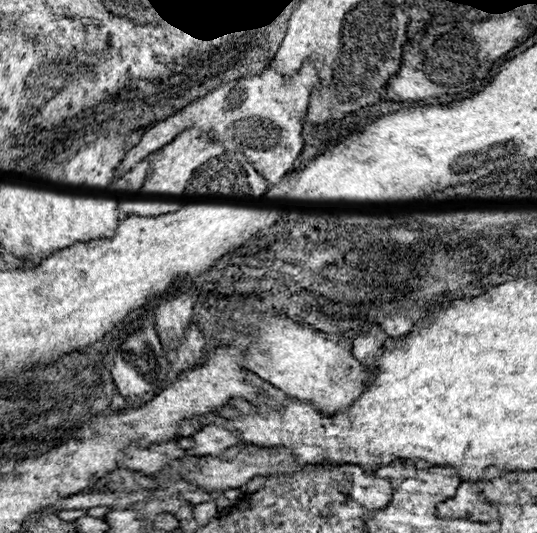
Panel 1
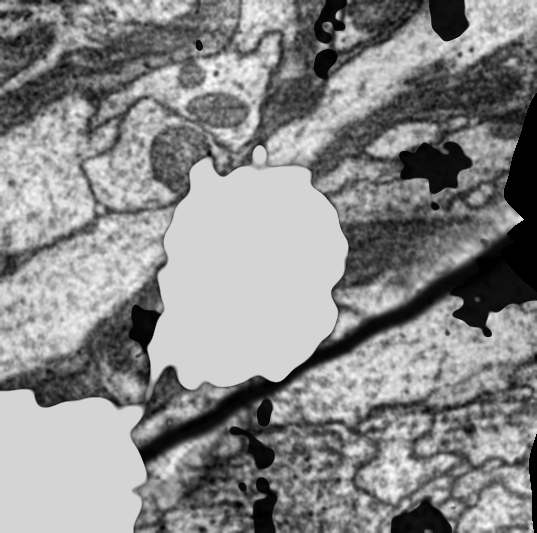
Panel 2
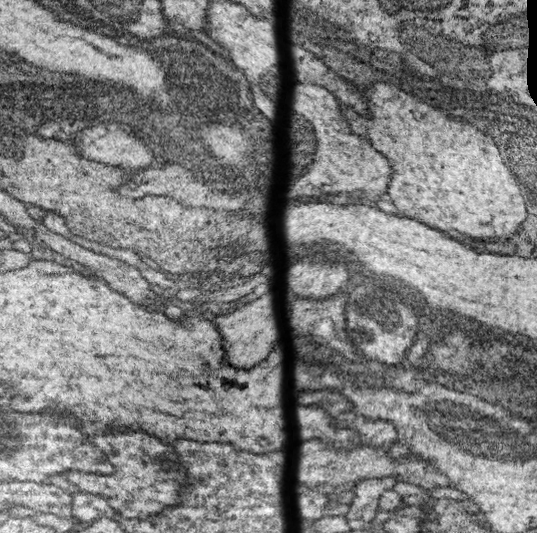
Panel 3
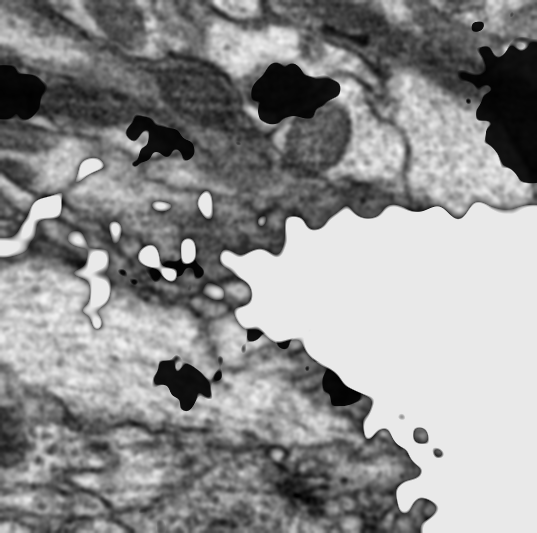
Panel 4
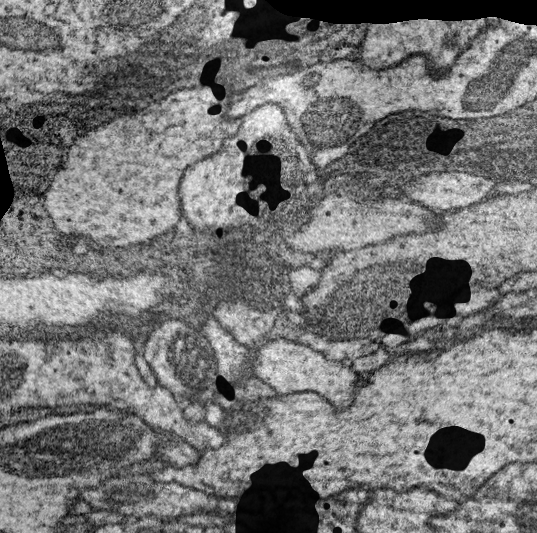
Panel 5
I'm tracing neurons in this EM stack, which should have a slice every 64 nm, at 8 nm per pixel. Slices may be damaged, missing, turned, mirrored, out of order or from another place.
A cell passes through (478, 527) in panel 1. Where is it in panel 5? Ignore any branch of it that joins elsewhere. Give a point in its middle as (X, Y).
(395, 526)

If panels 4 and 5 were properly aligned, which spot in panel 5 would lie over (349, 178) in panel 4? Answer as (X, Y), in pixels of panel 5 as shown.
(233, 229)

